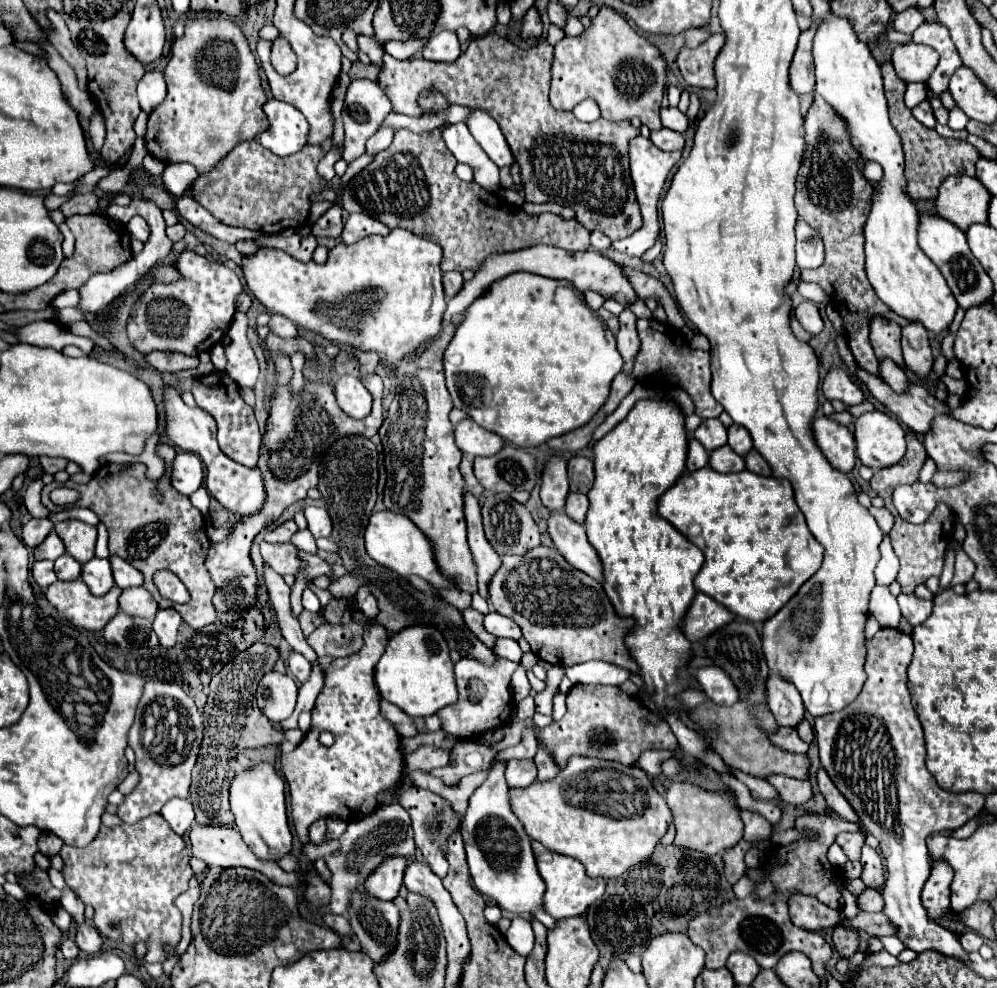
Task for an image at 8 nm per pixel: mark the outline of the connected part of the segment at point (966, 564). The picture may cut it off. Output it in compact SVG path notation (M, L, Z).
M958 546L956 548L956 564L954 564L954 578L950 582L950 588L956 586L956 584L970 582L974 570L976 570L976 564L970 560L970 556L966 556L962 546Z

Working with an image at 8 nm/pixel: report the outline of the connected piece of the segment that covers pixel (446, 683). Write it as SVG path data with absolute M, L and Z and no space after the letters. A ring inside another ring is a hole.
M414 624L388 640L386 652L376 664L376 686L382 698L402 708L408 716L426 718L458 700L452 668L454 664L442 632L434 626Z

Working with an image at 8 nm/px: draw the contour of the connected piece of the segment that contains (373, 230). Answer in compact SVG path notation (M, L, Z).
M350 214L346 224L344 224L344 232L342 232L342 242L352 244L362 240L364 236L370 234L382 234L386 236L390 232L390 228L386 228L386 224L370 218L370 216L362 216L362 214Z

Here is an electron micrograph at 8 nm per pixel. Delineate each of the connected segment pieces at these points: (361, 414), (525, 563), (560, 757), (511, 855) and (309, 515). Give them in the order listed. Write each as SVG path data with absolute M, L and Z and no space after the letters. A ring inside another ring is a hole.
M342 376L336 382L336 402L350 418L366 418L372 408L372 396L356 376Z
M552 546L532 548L524 556L502 556L502 566L490 582L488 600L496 612L520 626L532 652L554 666L604 660L628 672L638 670L624 646L624 636L634 622L618 618L602 584L574 570Z
M576 684L566 698L568 712L562 720L538 728L532 718L520 720L520 722L510 722L504 726L504 740L498 744L492 744L498 752L516 746L522 740L522 732L526 728L534 728L534 734L538 738L538 744L544 746L550 756L554 758L558 768L564 768L570 756L590 756L590 758L600 758L600 760L612 760L620 762L626 766L636 764L640 752L644 750L670 750L674 752L678 748L678 740L672 734L670 726L666 722L656 722L654 724L644 724L642 718L648 718L646 706L634 698L624 694L618 686L586 686L586 684Z
M498 762L492 768L486 782L472 794L468 810L462 818L460 834L466 844L470 876L476 890L492 896L500 908L506 908L510 912L530 912L548 930L554 930L556 920L540 908L544 882L538 876L536 860L530 848L530 836L524 832L522 822L514 816L510 808L510 788L504 780L504 768L504 762Z
M306 506L304 510L306 514L306 520L308 520L308 530L312 532L314 538L328 538L330 532L332 532L332 522L330 522L330 516L324 508L318 508L318 506Z

